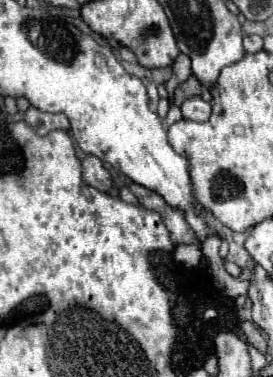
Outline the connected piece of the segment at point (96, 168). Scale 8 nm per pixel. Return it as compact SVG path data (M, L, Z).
M86 156L82 160L82 180L102 192L108 192L112 188L112 180L108 170L104 168L102 160L98 160L96 156Z

